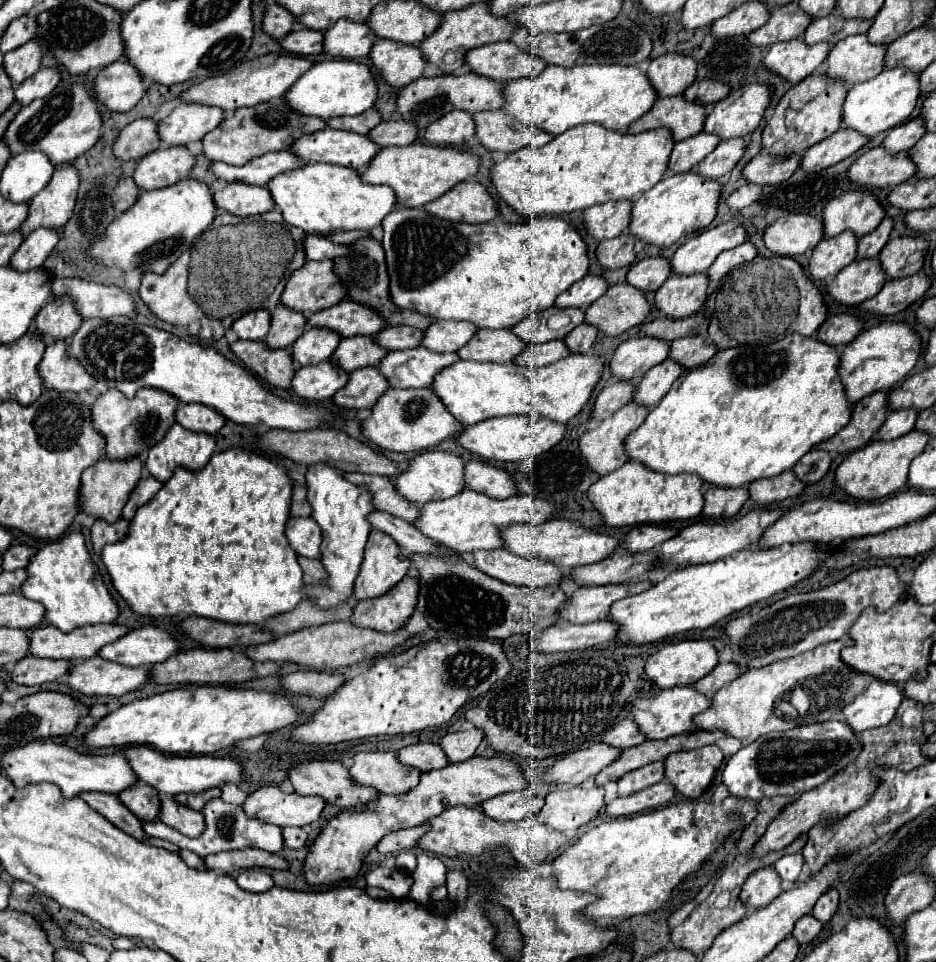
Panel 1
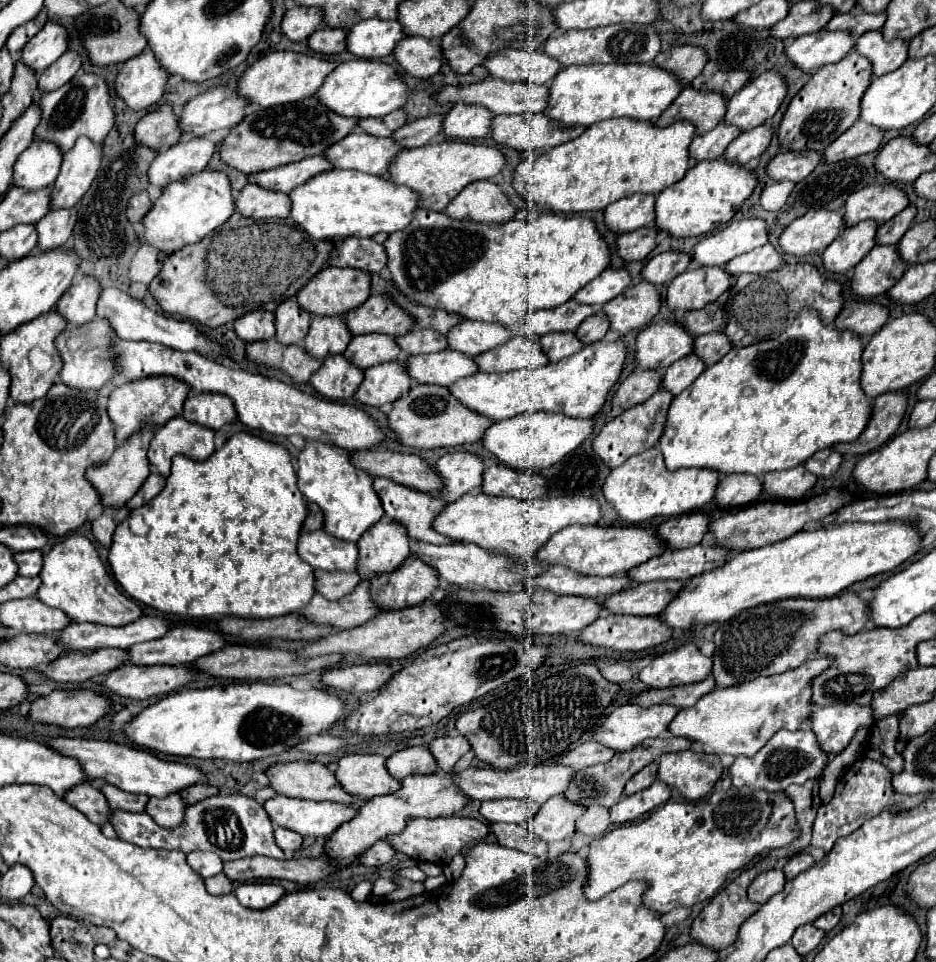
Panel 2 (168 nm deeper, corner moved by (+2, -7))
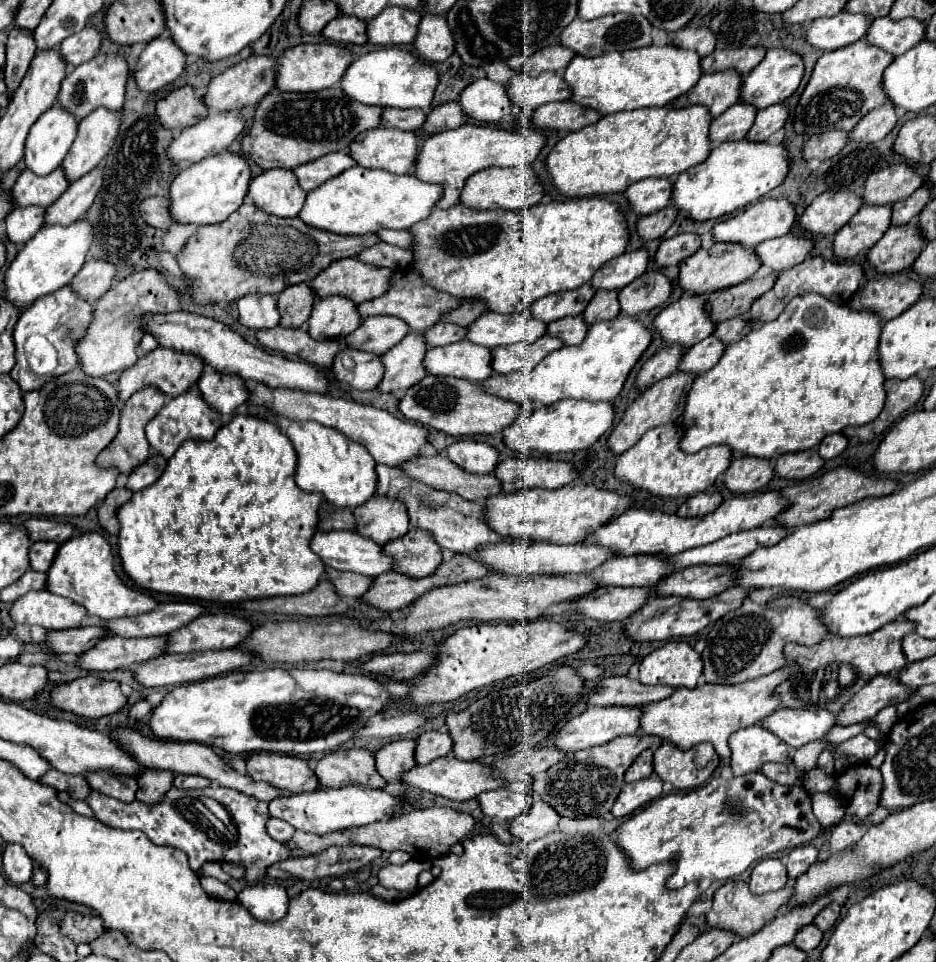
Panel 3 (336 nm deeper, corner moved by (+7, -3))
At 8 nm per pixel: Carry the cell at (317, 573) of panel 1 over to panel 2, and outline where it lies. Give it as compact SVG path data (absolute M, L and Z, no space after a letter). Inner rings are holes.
M315 571L315 587L317 593L321 593L329 601L337 601L353 591L355 585L359 585L357 573L331 573L331 571Z

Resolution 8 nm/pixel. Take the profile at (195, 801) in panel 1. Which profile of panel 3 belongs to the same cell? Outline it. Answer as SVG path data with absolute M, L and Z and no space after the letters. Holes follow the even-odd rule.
M176 775L174 787L178 789L204 789L210 787L210 779L200 775Z

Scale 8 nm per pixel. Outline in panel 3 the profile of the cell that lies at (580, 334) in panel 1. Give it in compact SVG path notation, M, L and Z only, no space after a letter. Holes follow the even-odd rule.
M598 291L592 299L592 303L582 313L588 327L600 321L610 321L620 313L618 307L618 291Z

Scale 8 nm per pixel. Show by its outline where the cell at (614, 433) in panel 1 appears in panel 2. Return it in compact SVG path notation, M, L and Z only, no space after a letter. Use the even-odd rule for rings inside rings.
M659 389L653 397L649 397L641 405L635 405L635 407L623 411L619 417L609 421L603 427L603 431L595 437L595 441L593 441L595 453L611 469L615 469L615 467L623 465L631 455L643 453L643 451L651 449L653 445L657 445L657 441L663 435L663 427L665 427L665 419L667 419L667 407L671 405L671 401L673 401L673 395L667 389Z

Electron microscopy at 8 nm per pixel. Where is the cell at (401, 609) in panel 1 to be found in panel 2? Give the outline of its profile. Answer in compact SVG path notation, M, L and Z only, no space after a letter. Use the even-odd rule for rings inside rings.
M409 555L393 573L373 577L371 595L389 611L423 603L437 587L439 573L417 555Z

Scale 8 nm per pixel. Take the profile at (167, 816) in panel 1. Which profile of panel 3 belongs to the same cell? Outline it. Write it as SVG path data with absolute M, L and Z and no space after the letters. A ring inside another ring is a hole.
M142 771L142 779L138 779L138 795L136 799L142 803L162 803L166 793L172 789L172 773L170 771Z

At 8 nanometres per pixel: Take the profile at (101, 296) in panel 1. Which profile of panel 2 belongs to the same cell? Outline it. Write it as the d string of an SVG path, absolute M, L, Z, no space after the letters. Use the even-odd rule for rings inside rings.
M113 287L103 289L101 299L97 303L97 317L109 319L119 339L153 341L153 343L163 343L165 347L171 347L171 349L177 349L177 351L195 351L195 353L207 355L215 361L227 359L227 347L209 339L207 335L203 335L193 321L177 321L173 317L165 317L165 315L149 309L143 301L129 297L121 289L113 289Z

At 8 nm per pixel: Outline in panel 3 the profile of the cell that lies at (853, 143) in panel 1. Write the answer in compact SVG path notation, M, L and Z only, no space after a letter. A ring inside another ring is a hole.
M882 105L870 113L866 113L860 123L850 131L850 141L874 143L884 139L890 129L896 125L896 111L890 105Z

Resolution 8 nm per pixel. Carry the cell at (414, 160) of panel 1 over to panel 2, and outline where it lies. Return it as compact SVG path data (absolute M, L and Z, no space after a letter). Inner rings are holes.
M439 141L417 149L403 149L391 163L389 179L407 185L421 195L419 207L431 211L443 211L449 201L461 193L461 189L479 179L491 179L505 167L505 155L485 143L463 143L463 141Z

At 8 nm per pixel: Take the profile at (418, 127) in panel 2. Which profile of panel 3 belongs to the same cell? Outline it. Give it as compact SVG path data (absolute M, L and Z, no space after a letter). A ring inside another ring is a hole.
M454 101L454 103L444 103L444 105L430 109L426 113L426 121L422 125L422 131L428 135L434 135L434 133L442 133L446 129L456 129L460 125L464 125L464 119L462 119L462 111L458 107L458 101Z

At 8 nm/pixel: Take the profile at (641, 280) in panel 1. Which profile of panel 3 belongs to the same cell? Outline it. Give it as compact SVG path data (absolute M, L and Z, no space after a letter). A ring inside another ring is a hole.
M680 233L672 239L664 239L654 255L656 267L668 267L668 265L678 265L686 257L694 255L700 249L700 237L692 233Z

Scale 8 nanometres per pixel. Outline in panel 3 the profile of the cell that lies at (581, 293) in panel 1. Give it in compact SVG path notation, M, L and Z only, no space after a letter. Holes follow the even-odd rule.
M636 249L630 253L622 253L612 261L604 263L592 277L590 285L594 291L620 291L628 283L632 283L638 275L646 271L648 253L644 249Z

